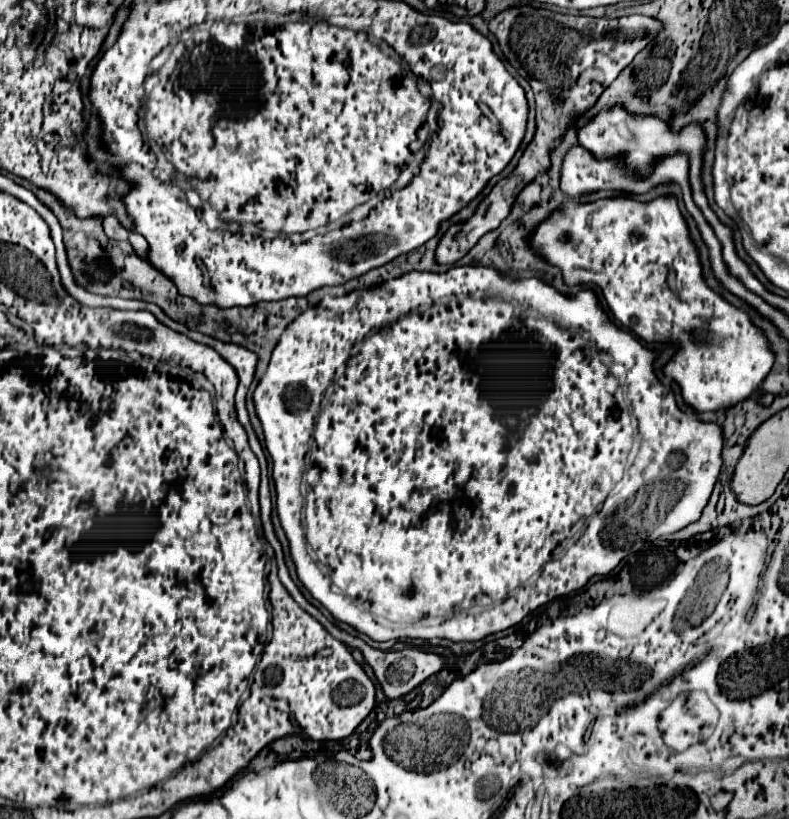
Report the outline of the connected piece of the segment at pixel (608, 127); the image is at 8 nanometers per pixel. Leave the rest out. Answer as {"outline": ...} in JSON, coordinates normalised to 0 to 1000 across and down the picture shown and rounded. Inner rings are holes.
{"outline":[[[779,126],[764,133],[759,140],[754,140],[741,155],[731,158],[731,170],[741,182],[752,184],[754,192],[774,192],[777,187],[792,187],[797,197],[807,197],[807,209],[817,209],[828,192],[838,187],[853,187],[850,177],[861,177],[861,172],[871,170],[878,162],[878,158],[891,160],[891,155],[883,150],[873,150],[868,158],[853,160],[850,150],[843,145],[828,140],[797,138],[790,131],[790,126]]]}

